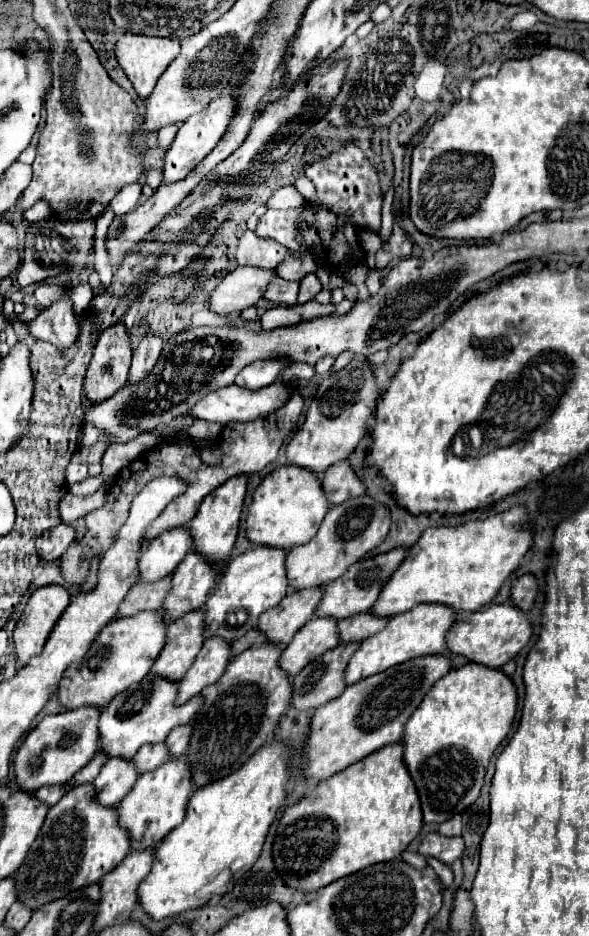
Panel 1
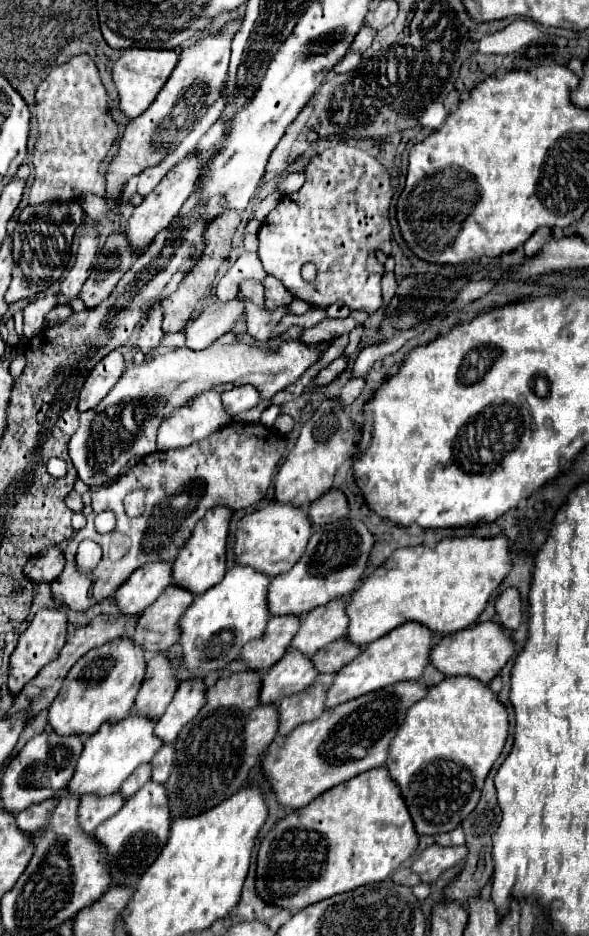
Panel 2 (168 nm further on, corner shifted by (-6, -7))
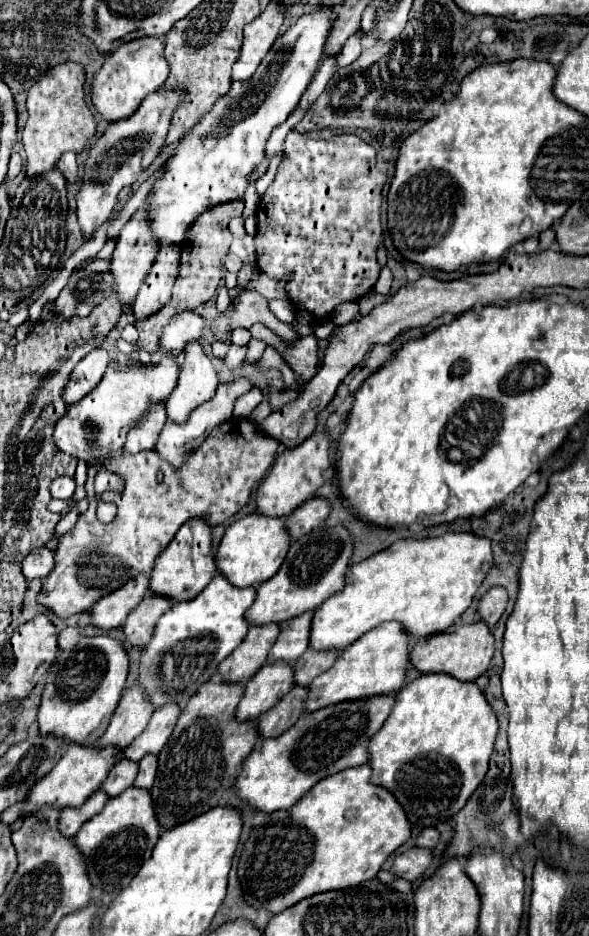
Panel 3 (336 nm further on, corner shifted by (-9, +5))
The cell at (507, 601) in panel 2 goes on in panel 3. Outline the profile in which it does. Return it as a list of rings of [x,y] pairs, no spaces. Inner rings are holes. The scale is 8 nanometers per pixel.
[[[493,587],[483,595],[483,601],[479,599],[477,613],[489,625],[489,629],[493,629],[505,611],[505,605],[507,605],[507,591],[503,587]]]

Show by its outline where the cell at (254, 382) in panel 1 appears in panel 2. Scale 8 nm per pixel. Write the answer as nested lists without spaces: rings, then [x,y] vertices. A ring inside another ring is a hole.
[[[240,385],[226,393],[222,393],[222,403],[230,415],[238,415],[244,411],[250,411],[260,401],[260,391],[254,385]]]

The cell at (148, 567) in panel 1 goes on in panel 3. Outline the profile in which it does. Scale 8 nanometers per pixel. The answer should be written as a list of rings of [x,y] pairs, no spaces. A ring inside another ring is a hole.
[[[137,575],[137,579],[131,579],[117,591],[105,595],[99,599],[91,609],[91,625],[99,629],[113,629],[121,627],[125,623],[129,611],[137,607],[137,603],[147,595],[149,591],[149,577],[147,575]]]

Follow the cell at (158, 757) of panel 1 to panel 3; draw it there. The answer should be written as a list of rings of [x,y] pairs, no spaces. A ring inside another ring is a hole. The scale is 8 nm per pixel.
[[[119,759],[117,765],[111,767],[109,775],[101,783],[101,791],[105,791],[109,797],[115,797],[121,791],[125,791],[129,785],[133,785],[133,777],[137,777],[137,763]]]

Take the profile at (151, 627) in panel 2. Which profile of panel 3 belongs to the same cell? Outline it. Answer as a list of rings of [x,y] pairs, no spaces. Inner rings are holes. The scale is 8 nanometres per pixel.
[[[147,595],[127,617],[125,625],[121,627],[125,639],[135,647],[143,649],[153,635],[153,623],[171,607],[169,599],[161,599],[159,595]]]

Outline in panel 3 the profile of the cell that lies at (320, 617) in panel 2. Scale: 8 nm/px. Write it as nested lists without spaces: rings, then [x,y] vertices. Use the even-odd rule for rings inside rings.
[[[313,611],[281,623],[279,637],[267,657],[269,663],[277,663],[277,661],[293,663],[305,653],[305,649],[309,647],[307,641],[309,641],[309,619],[311,617],[313,617]]]

